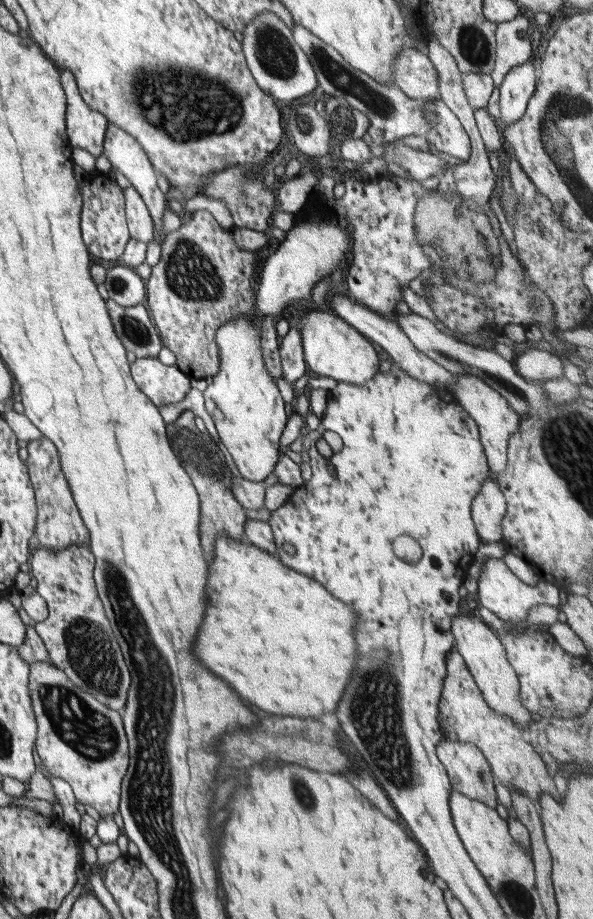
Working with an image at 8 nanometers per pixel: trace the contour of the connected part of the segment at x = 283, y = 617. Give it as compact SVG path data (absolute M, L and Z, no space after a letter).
M217 535L215 542L215 556L209 559L209 577L206 587L208 596L206 618L202 624L202 630L198 631L198 638L194 644L196 658L206 664L216 676L225 680L246 703L255 704L258 708L271 714L280 716L296 716L300 718L314 718L334 712L338 706L340 696L344 694L344 688L350 682L350 674L356 668L356 638L354 638L354 626L357 626L357 612L348 604L336 599L319 582L304 573L296 572L288 568L278 556L271 555L262 548L252 545L247 541L238 541L227 536Z

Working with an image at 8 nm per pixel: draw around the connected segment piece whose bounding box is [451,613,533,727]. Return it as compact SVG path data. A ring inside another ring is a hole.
M476 613L455 616L452 621L451 631L455 636L454 648L463 656L488 706L496 714L507 716L518 727L529 727L533 723L532 713L521 701L518 675L509 663L504 645L501 643L497 632L478 618Z

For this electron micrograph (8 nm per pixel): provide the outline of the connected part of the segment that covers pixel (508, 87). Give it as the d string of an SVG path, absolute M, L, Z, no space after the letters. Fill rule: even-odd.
M528 60L512 68L504 77L498 86L502 115L501 119L496 119L498 125L504 127L521 119L536 90L538 73L536 60Z

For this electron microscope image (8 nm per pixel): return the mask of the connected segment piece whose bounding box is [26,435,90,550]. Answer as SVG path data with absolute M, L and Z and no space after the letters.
M41 435L38 440L28 441L27 449L26 468L28 468L37 502L36 526L31 544L58 550L72 545L88 545L89 530L83 523L79 508L61 469L56 445L49 438Z

